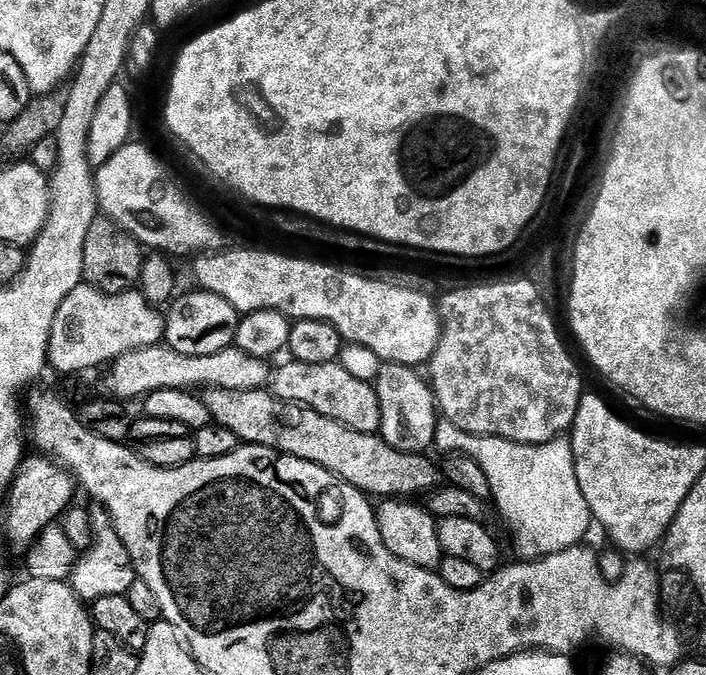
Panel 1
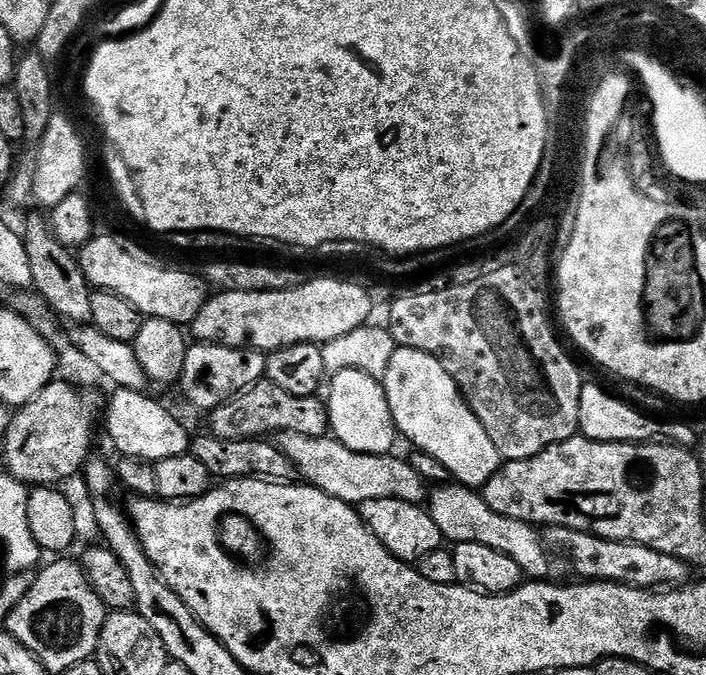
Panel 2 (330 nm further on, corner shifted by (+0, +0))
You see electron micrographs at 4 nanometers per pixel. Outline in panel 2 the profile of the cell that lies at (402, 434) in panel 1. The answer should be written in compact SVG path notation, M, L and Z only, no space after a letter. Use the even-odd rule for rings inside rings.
M459 482L441 484L431 489L426 507L434 522L438 522L438 530L442 530L445 541L453 545L478 542L482 546L490 546L490 550L499 550L500 553L514 558L525 577L536 582L549 579L548 567L554 560L544 547L541 533L526 522L506 518L506 514L494 514L494 510L486 506L483 495L477 489L466 488Z

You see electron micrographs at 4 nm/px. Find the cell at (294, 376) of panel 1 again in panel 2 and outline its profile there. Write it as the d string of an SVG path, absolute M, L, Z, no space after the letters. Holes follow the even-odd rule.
M266 378L259 380L253 388L247 388L239 396L233 396L231 400L225 400L217 408L211 409L210 416L211 435L219 440L258 440L267 437L267 432L293 432L306 436L327 436L330 432L328 406L323 399L286 394L286 390L272 387L272 383Z

